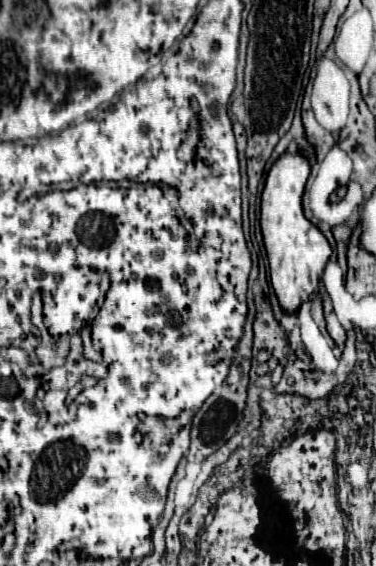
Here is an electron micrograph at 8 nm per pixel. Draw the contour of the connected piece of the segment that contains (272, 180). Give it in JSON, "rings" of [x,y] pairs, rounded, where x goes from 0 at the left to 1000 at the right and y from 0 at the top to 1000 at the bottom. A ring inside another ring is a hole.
{"rings":[[[750,272],[713,304],[713,325],[697,339],[691,403],[713,452],[718,498],[755,551],[787,551],[840,516],[883,438],[862,413],[814,389],[803,375],[803,343],[824,311],[819,283],[803,272]]]}

